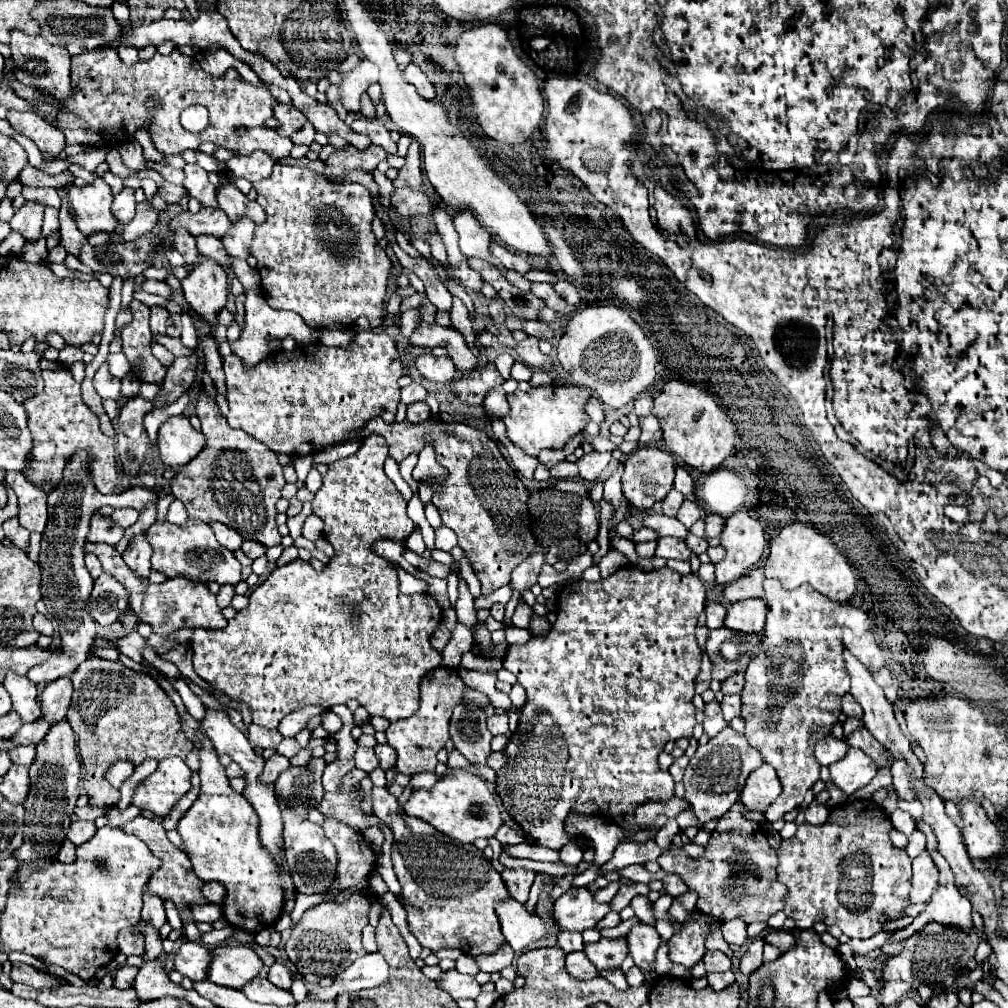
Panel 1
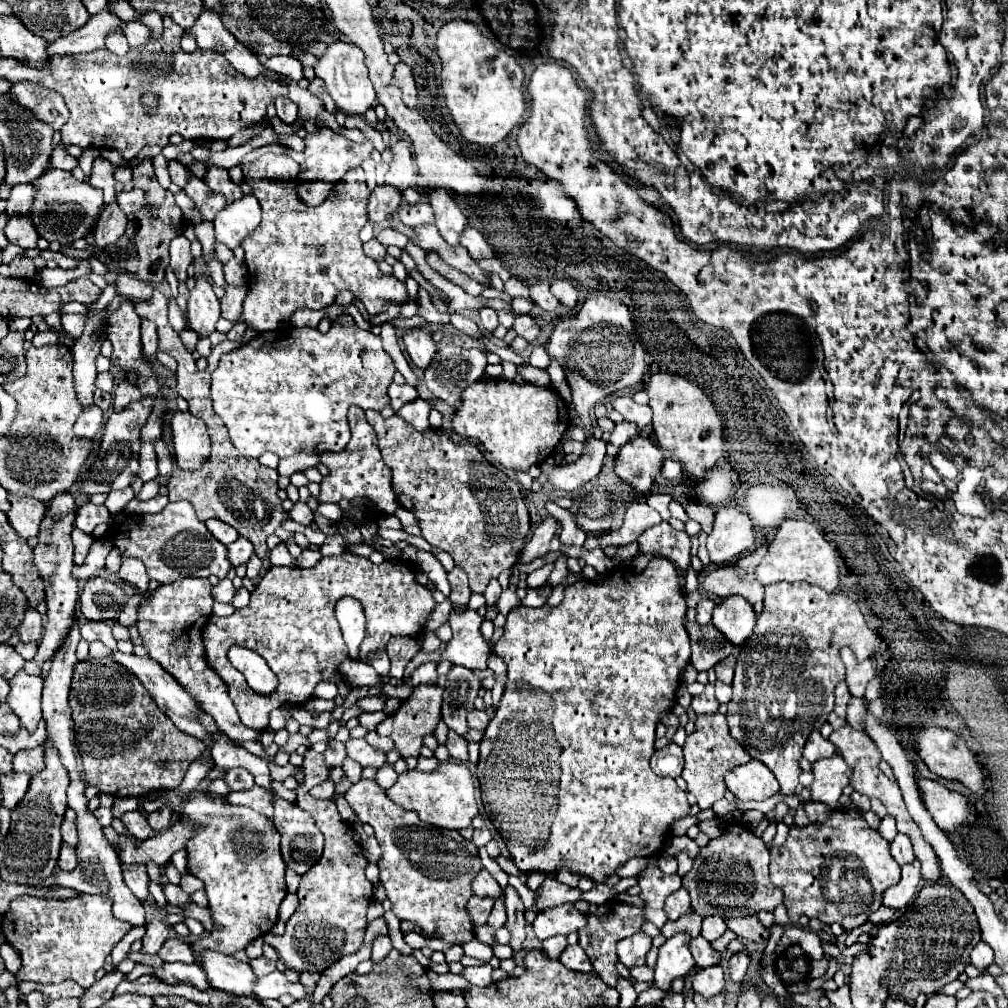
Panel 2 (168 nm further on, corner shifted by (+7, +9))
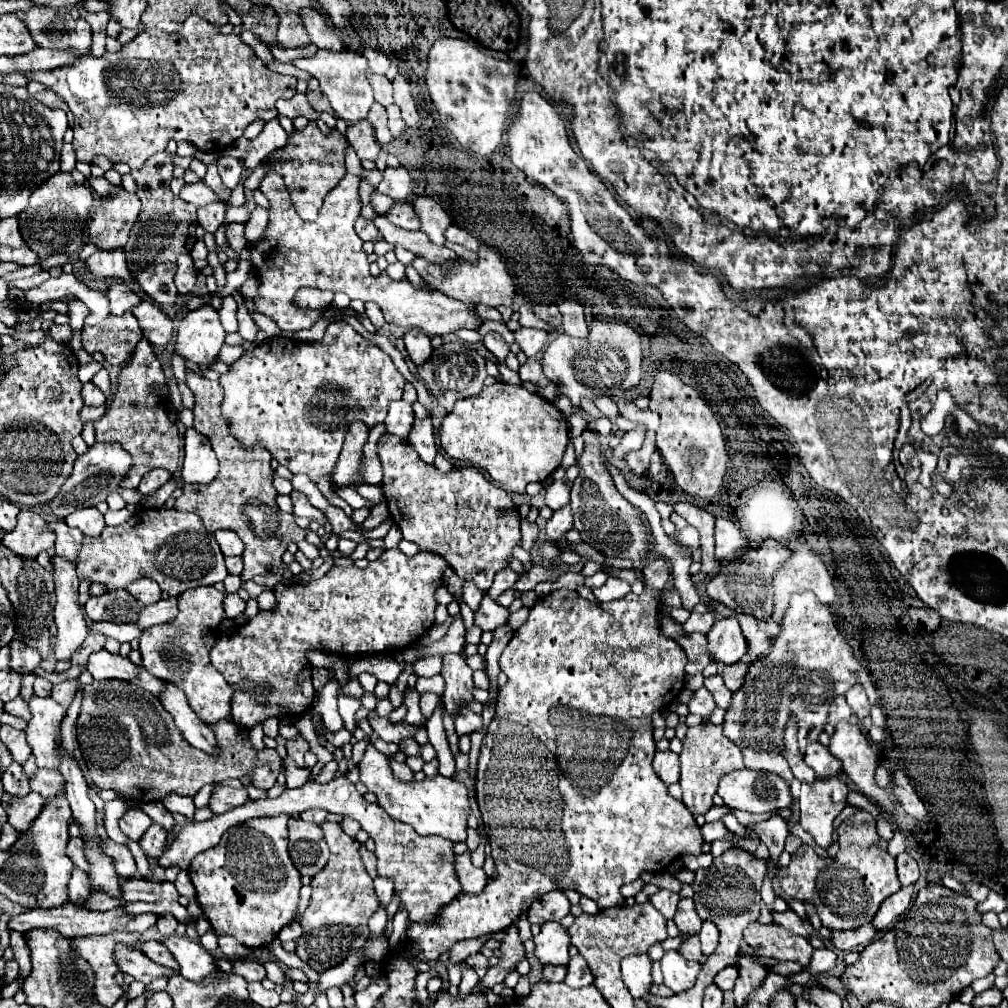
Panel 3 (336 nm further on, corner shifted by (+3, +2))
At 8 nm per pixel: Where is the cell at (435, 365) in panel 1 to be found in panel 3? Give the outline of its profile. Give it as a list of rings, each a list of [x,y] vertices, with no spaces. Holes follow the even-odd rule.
[[[410,330],[404,334],[404,344],[406,344],[406,350],[408,350],[408,356],[410,360],[416,364],[416,366],[422,366],[430,354],[432,354],[432,344],[430,344],[430,336],[424,334],[422,330]]]

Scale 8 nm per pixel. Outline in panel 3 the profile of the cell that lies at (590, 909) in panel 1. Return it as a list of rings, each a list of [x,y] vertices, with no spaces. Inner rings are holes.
[[[546,922],[538,936],[534,936],[536,950],[534,954],[542,964],[568,964],[570,934],[560,922]]]

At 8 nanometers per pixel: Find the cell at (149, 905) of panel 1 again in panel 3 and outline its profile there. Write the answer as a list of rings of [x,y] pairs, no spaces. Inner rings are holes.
[[[104,838],[104,846],[102,848],[106,850],[106,854],[110,854],[110,858],[114,858],[116,868],[118,868],[118,876],[122,878],[122,882],[126,882],[126,880],[136,876],[136,872],[138,872],[136,870],[136,862],[134,862],[134,856],[130,854],[128,846],[116,844],[110,838]]]

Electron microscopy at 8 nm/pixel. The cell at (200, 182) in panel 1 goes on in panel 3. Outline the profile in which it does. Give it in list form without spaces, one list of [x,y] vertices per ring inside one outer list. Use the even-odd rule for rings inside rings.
[[[220,200],[198,208],[198,224],[210,234],[214,234],[220,226],[224,226],[224,216],[226,216],[226,204]]]

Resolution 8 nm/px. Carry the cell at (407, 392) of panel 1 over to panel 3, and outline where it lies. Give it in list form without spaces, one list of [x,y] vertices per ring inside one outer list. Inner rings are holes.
[[[404,400],[390,402],[390,406],[388,406],[388,416],[386,416],[386,420],[384,420],[386,430],[388,430],[390,434],[396,434],[396,436],[400,436],[402,440],[406,440],[412,422],[414,422],[414,410],[412,410],[412,406],[410,406],[408,402],[404,402]]]

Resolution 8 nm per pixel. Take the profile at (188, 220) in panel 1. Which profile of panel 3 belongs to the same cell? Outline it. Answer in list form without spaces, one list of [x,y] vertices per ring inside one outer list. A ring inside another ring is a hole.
[[[123,189],[119,194],[106,196],[106,202],[90,216],[90,240],[110,250],[124,246],[140,212],[141,201],[135,193]]]

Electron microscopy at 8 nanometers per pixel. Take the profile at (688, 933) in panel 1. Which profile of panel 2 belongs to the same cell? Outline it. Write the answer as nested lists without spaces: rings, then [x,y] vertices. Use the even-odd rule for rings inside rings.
[[[676,933],[674,937],[666,939],[666,943],[658,949],[654,985],[660,987],[662,991],[668,991],[674,979],[688,975],[688,971],[694,967],[688,943],[690,943],[688,933]]]

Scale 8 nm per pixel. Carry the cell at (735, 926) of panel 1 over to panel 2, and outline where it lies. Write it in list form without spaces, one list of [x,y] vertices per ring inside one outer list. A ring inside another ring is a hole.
[[[710,915],[710,917],[704,917],[700,935],[702,935],[704,939],[708,939],[708,941],[714,941],[714,939],[722,937],[722,933],[724,933],[726,929],[728,929],[728,927],[726,927],[726,923],[724,923],[724,919],[722,919],[720,915]]]

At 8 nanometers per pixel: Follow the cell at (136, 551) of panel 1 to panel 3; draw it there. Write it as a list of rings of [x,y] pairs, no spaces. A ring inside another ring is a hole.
[[[138,578],[126,586],[126,590],[140,600],[144,606],[154,604],[160,600],[160,586],[152,578]]]

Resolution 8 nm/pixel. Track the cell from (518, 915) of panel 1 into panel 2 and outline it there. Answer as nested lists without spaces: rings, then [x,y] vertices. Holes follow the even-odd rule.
[[[482,869],[482,871],[476,875],[476,879],[474,879],[474,883],[472,883],[472,891],[474,891],[476,895],[480,895],[480,897],[494,897],[494,899],[498,899],[498,897],[502,895],[502,889],[498,887],[496,879],[494,879],[486,869]]]

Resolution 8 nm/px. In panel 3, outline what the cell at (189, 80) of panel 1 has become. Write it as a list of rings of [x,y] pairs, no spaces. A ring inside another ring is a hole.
[[[190,14],[184,22],[178,24],[180,28],[186,28],[186,34],[168,34],[168,32],[162,32],[162,30],[142,30],[134,40],[130,40],[128,44],[122,46],[120,52],[116,54],[102,54],[100,58],[92,56],[92,54],[86,54],[82,58],[78,58],[78,62],[70,64],[70,66],[62,66],[62,68],[54,68],[54,70],[46,70],[46,72],[24,72],[24,76],[28,80],[36,80],[36,82],[42,82],[44,86],[48,86],[52,92],[56,92],[70,108],[70,112],[74,114],[74,140],[72,140],[72,146],[76,150],[76,160],[78,162],[92,162],[94,156],[100,156],[104,154],[106,158],[110,158],[112,162],[126,162],[130,168],[136,168],[140,170],[144,166],[144,162],[156,154],[156,152],[164,152],[166,150],[166,144],[168,140],[188,140],[192,142],[198,150],[202,152],[216,152],[220,154],[226,146],[230,146],[232,142],[236,142],[238,138],[242,138],[244,130],[248,128],[248,124],[252,124],[254,120],[272,120],[278,116],[276,112],[276,100],[284,98],[284,100],[290,100],[294,94],[296,94],[296,78],[292,76],[282,76],[282,74],[276,74],[276,72],[270,72],[266,68],[266,64],[262,60],[258,60],[256,56],[252,56],[252,50],[248,44],[244,44],[240,40],[240,36],[236,34],[220,34],[218,30],[214,30],[214,26],[210,22],[206,22],[204,18],[200,18],[198,14]]]

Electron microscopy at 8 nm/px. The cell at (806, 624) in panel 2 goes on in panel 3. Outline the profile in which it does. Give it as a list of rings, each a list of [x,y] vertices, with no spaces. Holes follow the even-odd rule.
[[[812,592],[790,596],[790,604],[780,620],[780,634],[774,638],[770,652],[748,666],[746,680],[742,688],[734,692],[726,712],[724,736],[742,750],[746,768],[774,772],[784,778],[786,784],[794,780],[782,754],[784,730],[792,716],[800,722],[798,742],[804,752],[806,746],[816,742],[824,732],[830,702],[834,702],[836,696],[846,694],[850,686],[863,684],[870,703],[880,705],[880,697],[864,668],[864,660],[846,642],[830,606],[818,602]]]

